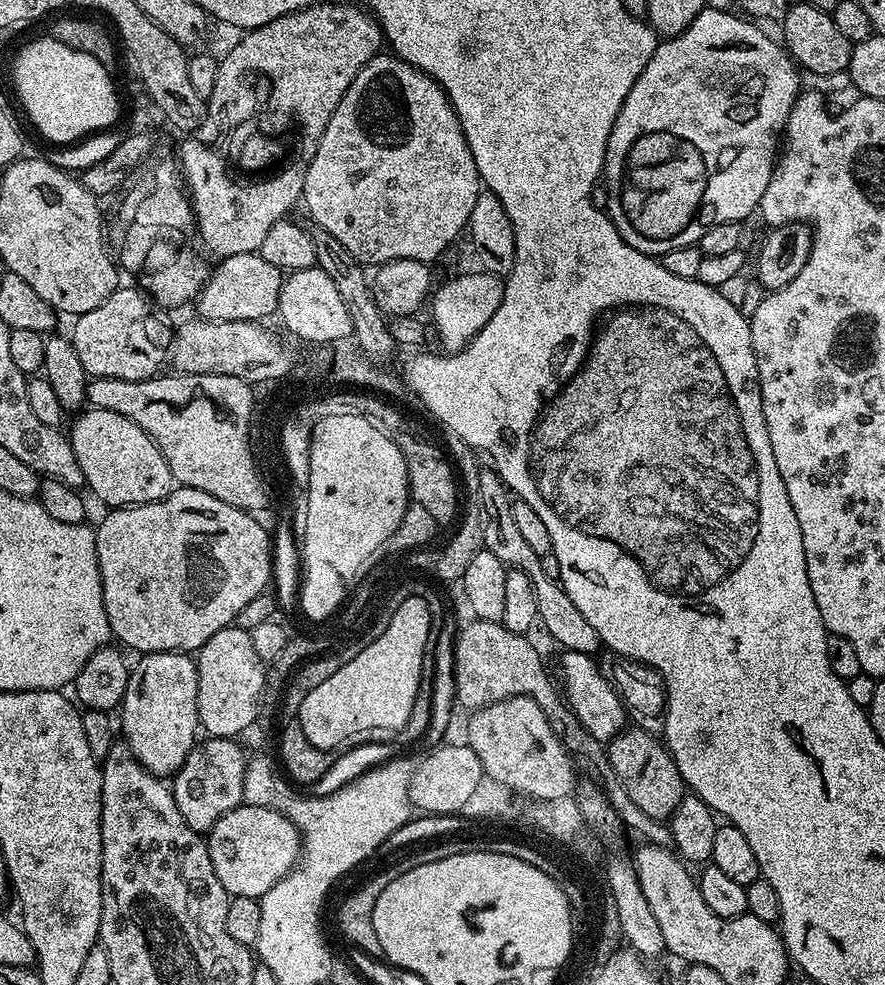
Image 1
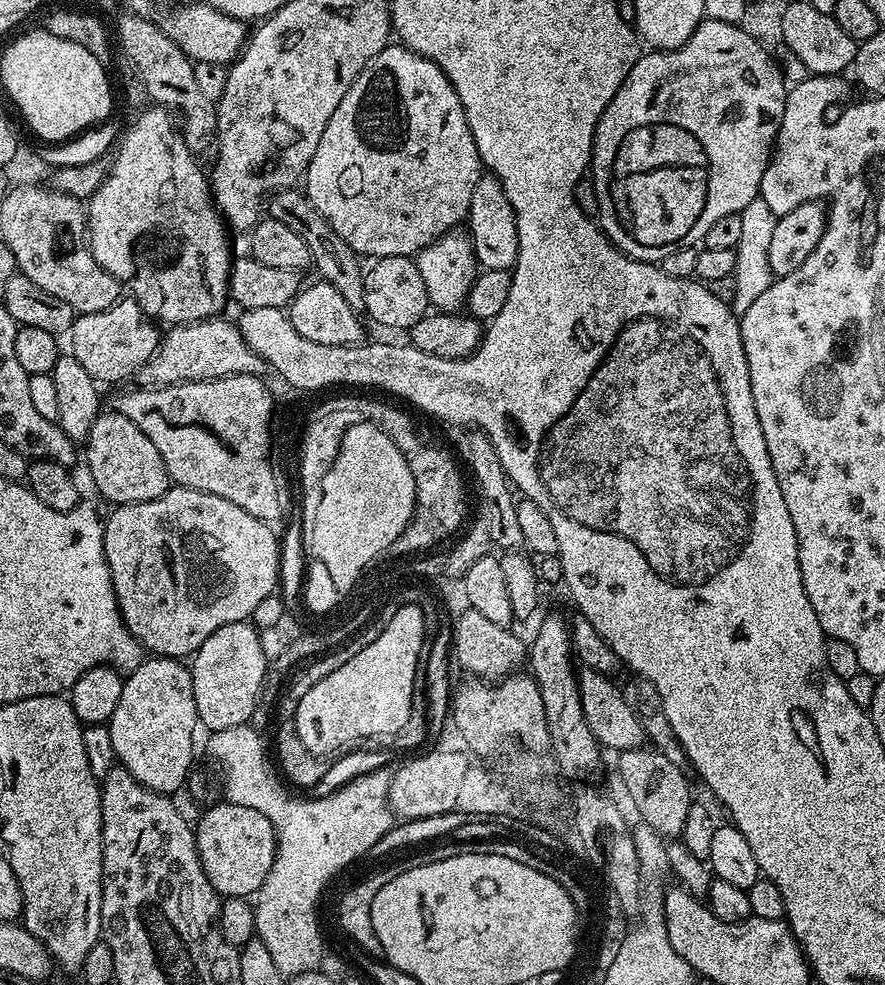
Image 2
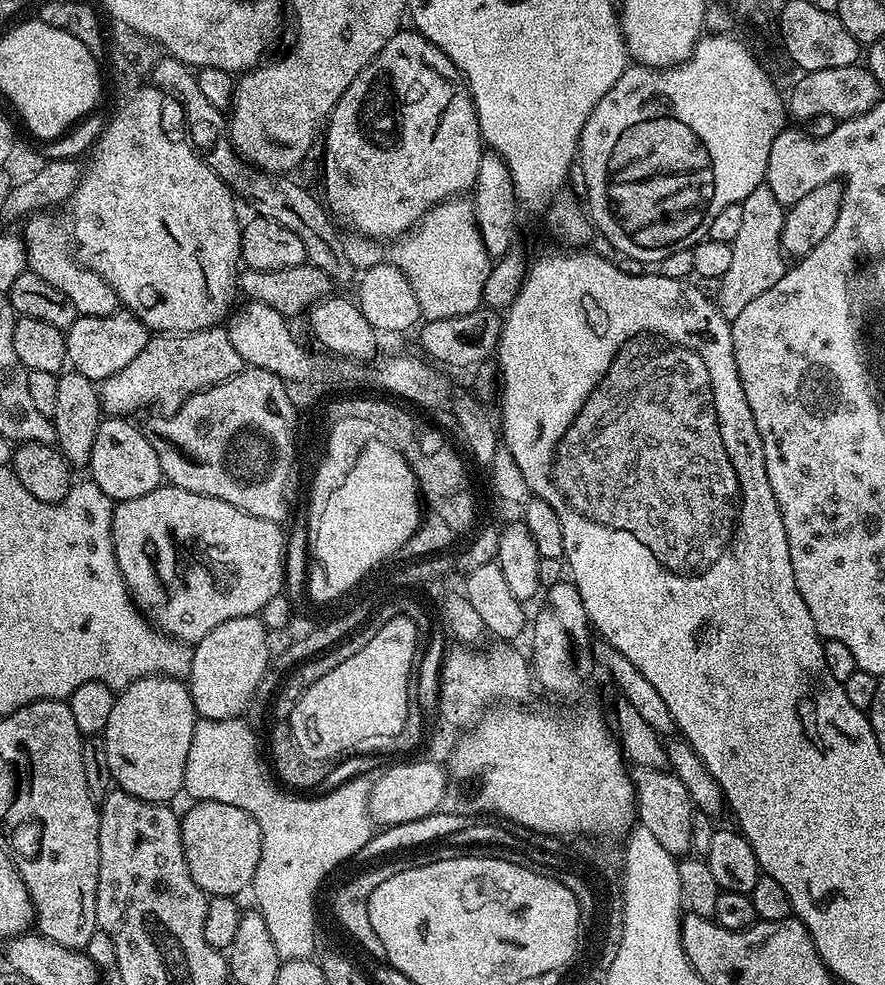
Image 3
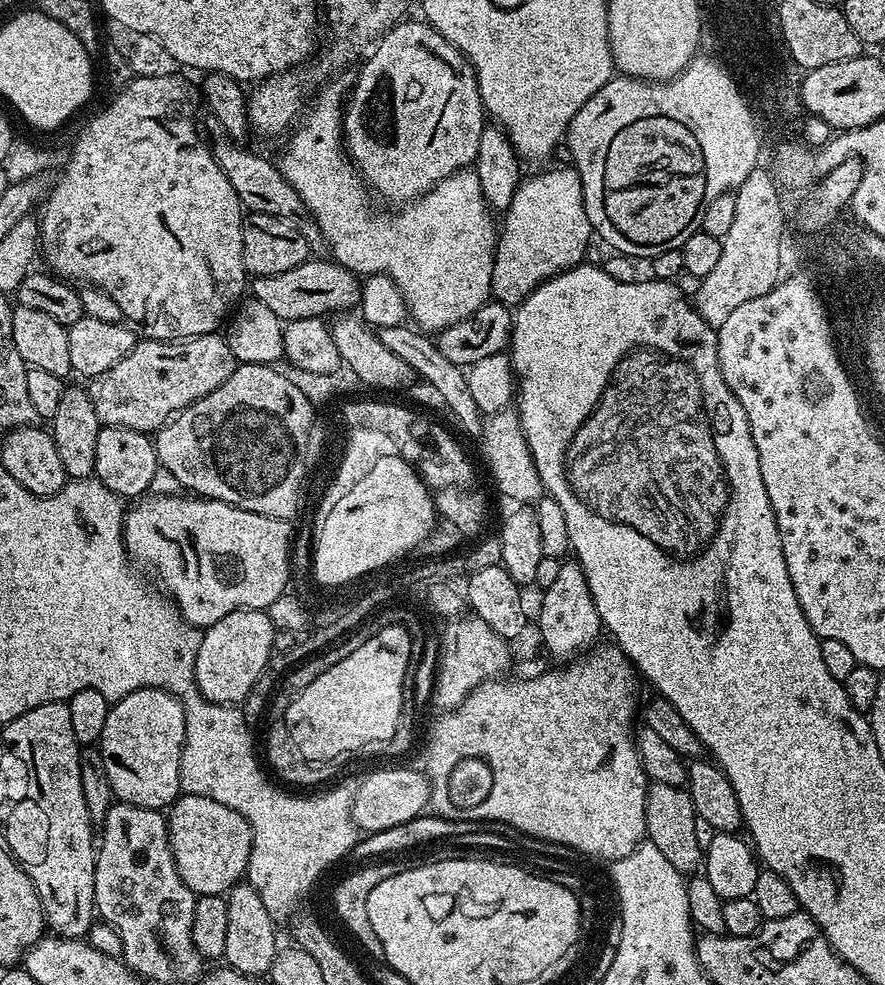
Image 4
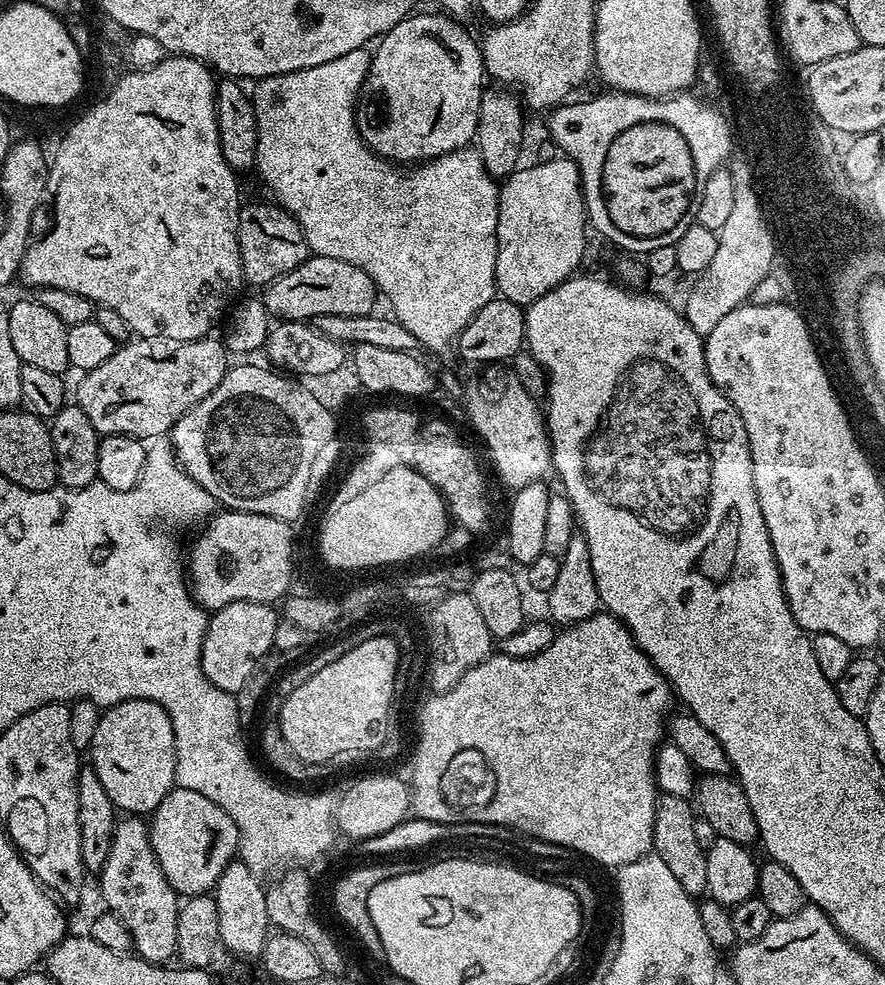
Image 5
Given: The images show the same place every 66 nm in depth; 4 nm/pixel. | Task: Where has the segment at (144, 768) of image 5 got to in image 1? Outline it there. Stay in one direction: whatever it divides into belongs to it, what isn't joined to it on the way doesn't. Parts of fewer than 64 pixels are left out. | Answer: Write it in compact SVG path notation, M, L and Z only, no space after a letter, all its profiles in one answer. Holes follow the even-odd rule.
M149 652L141 655L140 660L131 665L129 671L129 681L126 683L126 692L124 700L121 701L118 707L118 715L120 714L120 720L118 716L118 728L122 733L123 743L127 744L128 748L134 754L134 758L138 758L138 762L147 772L153 772L154 775L161 778L171 777L182 766L182 762L186 762L186 754L190 754L190 750L194 745L198 743L198 735L201 731L200 719L198 718L198 670L196 669L195 659L189 653L186 652Z

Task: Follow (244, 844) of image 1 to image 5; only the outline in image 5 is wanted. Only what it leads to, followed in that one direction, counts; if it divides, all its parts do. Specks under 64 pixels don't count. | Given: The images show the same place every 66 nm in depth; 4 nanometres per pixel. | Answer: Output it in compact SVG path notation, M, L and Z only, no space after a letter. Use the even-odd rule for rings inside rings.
M179 786L173 787L166 798L162 798L155 812L151 813L148 833L152 839L152 849L158 858L158 866L162 866L162 874L166 874L166 882L170 882L174 891L184 898L211 893L228 864L237 859L240 846L238 828L234 826L230 814L222 810L222 806L214 806L210 798Z

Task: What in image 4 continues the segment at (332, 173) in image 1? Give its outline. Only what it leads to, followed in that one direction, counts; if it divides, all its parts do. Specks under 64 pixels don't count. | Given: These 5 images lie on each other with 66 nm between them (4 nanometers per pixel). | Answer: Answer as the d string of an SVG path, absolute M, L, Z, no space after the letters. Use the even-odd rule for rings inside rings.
M408 18L395 24L391 30L375 41L374 47L367 53L369 54L368 61L361 66L360 73L356 76L356 85L350 88L350 95L344 104L344 147L352 163L356 165L357 172L363 176L364 183L377 197L380 195L382 199L396 204L392 206L410 204L419 196L427 194L438 182L450 178L455 172L465 171L469 166L475 165L478 138L482 138L482 130L486 127L484 104L480 100L476 75L468 59L453 44L446 42L446 38L442 38L442 34L438 34L438 30L431 28L423 19L412 19Z

